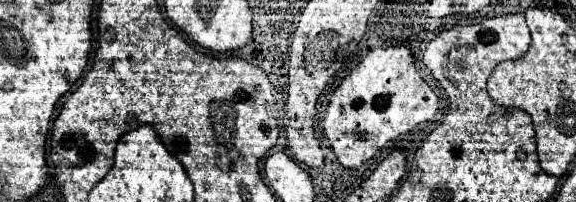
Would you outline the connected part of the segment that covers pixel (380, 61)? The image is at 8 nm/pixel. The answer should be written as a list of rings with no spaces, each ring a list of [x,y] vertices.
[[[379,47],[369,51],[367,57],[335,89],[325,113],[325,135],[331,141],[339,163],[347,169],[357,169],[365,161],[369,161],[379,149],[383,149],[389,141],[397,139],[405,131],[413,131],[419,123],[431,121],[437,109],[439,99],[415,69],[411,51],[407,47]]]

